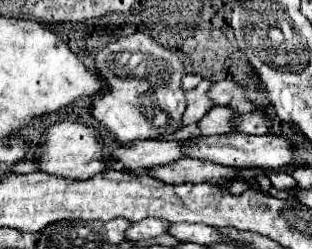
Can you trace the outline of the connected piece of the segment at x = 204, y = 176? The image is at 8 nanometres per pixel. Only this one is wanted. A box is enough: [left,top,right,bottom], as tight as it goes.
[146,157,234,185]

